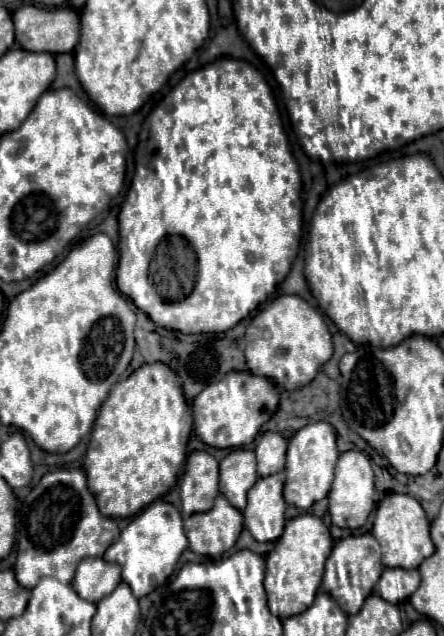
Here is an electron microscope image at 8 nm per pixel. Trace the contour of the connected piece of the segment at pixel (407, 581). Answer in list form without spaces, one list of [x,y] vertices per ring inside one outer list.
[[[385,568],[375,586],[375,594],[379,594],[383,600],[391,604],[401,604],[405,598],[409,598],[417,590],[417,584],[419,584],[417,570]]]

